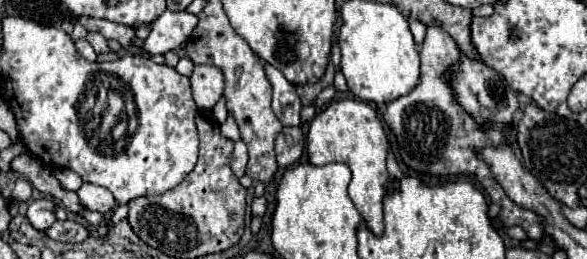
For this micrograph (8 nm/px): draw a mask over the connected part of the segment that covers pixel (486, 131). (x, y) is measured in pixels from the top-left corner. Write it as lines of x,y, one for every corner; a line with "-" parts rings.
436,25
428,27
420,57
422,57
420,83
406,97
398,97
390,101
384,111
384,121
390,125
396,137
396,151
400,159
412,171
418,171
430,177
474,175
482,183
490,201
500,205
502,211
498,217
504,223
504,227
520,225
530,239
540,241
544,235
542,217
536,211
516,205
506,195
506,191
496,183
490,171
490,165
476,155
480,149
488,145
500,147
506,139
510,139
504,135
504,129
512,125
502,125
502,123
482,123
480,125
474,121
472,115
460,109
460,103
456,101
456,93
452,93
452,73
448,73
448,69
456,69
456,61
460,61
460,49
442,27
436,27

